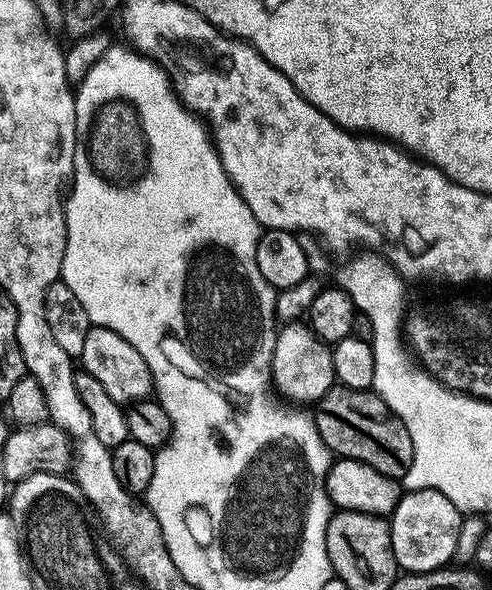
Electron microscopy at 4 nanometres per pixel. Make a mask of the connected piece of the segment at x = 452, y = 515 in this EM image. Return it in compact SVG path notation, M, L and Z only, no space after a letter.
M410 490L400 495L400 503L392 509L392 547L397 567L409 574L421 574L447 567L455 559L462 515L442 492Z

